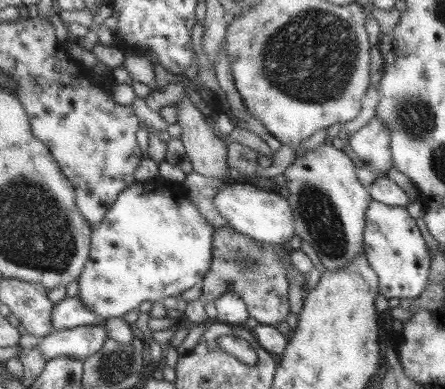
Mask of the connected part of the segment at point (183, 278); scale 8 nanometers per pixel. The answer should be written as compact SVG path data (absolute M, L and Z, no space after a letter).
M136 180L131 186L128 186L123 192L118 194L117 200L115 200L113 206L109 208L105 218L100 222L100 225L92 230L89 258L88 261L85 262L84 269L78 278L79 289L77 297L87 310L91 310L91 312L94 312L99 318L105 321L108 318L119 318L123 316L123 314L127 314L130 310L135 310L135 308L139 307L141 302L147 300L157 302L163 301L163 299L168 296L176 297L182 292L185 292L185 290L195 287L198 282L202 282L204 276L209 272L212 263L213 239L216 227L201 215L199 208L191 202L187 191L181 190L179 186L175 188L175 186L177 186L177 184L163 184L163 180L161 180L161 184L157 184L157 191L155 191L154 180L144 182Z

